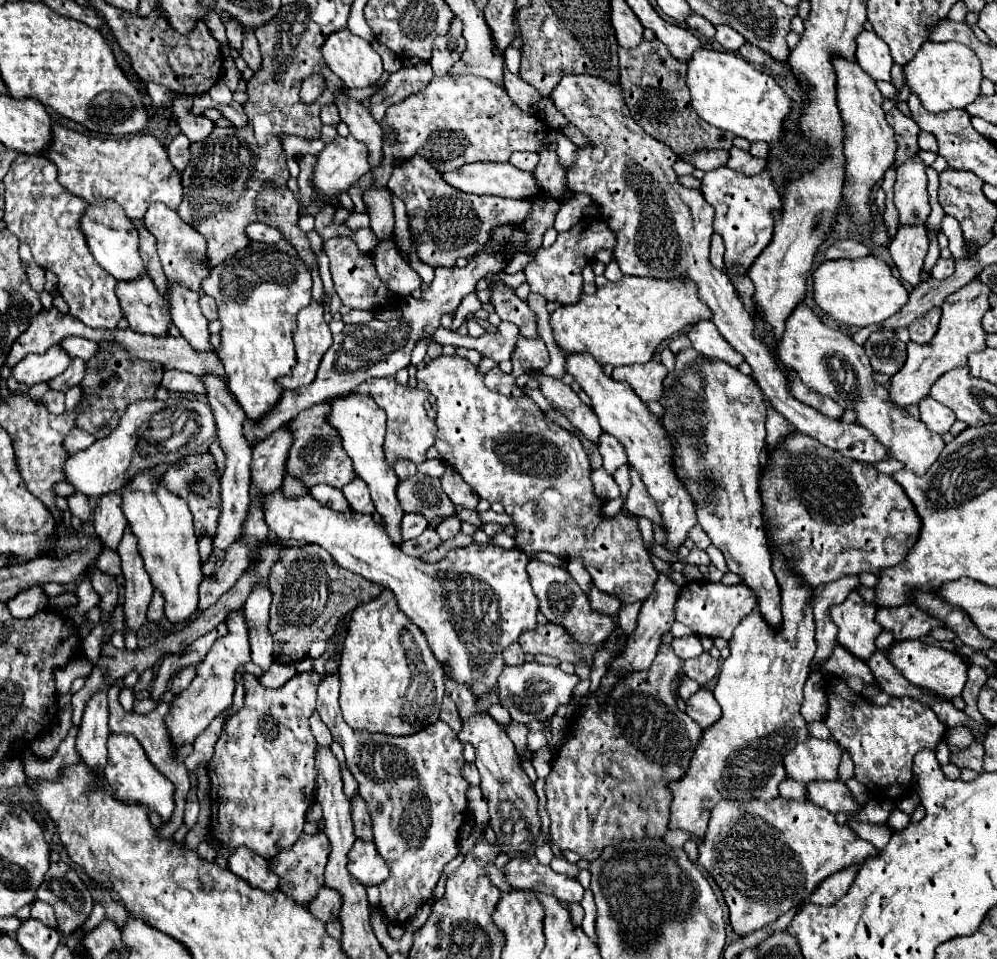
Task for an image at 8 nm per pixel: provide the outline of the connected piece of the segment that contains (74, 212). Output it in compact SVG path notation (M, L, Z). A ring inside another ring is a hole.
M19 155L3 179L3 221L21 243L27 243L31 247L37 265L51 269L57 275L57 291L69 305L69 313L73 317L89 327L113 329L123 319L119 299L115 295L117 279L109 277L109 273L105 273L89 253L89 245L81 229L81 217L85 215L89 203L65 189L57 177L57 165L47 157Z

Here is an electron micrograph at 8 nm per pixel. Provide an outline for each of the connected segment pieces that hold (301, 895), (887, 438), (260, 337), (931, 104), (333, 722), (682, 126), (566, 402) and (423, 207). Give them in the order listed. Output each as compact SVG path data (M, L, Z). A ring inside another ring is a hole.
M319 831L315 835L303 833L291 849L285 849L285 853L279 853L271 861L275 873L281 877L281 891L307 909L313 901L313 895L317 895L319 887L323 887L323 883L325 883L323 873L325 873L329 853L331 853L331 845L323 831Z
M799 305L789 315L785 321L785 333L773 351L783 365L797 371L811 391L831 397L843 409L855 411L855 423L873 433L873 437L887 447L889 457L901 461L907 471L923 475L937 461L945 447L941 435L929 431L923 421L915 419L907 409L897 407L897 403L891 401L889 391L873 379L875 371L865 355L865 349L845 333L827 327L807 305Z
M287 239L277 243L253 241L249 251L215 265L201 287L219 307L223 329L217 355L225 367L229 389L243 407L247 421L259 423L283 395L279 377L289 375L297 365L293 333L297 313L311 301L311 271ZM233 293L237 293L237 299Z
M925 41L915 57L903 65L905 83L909 85L911 93L915 93L927 111L939 113L949 109L965 109L969 103L975 101L979 95L981 85L981 63L975 53L961 45L961 43L931 43Z
M339 671L321 679L317 691L317 711L323 723L329 727L333 739L339 741L345 749L347 765L359 783L361 797L369 805L375 835L373 843L391 871L391 877L379 885L381 889L379 909L391 923L407 925L407 919L411 919L417 913L417 909L431 897L443 867L459 853L459 831L467 819L467 789L469 789L469 783L461 775L465 765L463 743L457 739L457 733L443 721L435 721L425 729L421 729L419 733L403 737L353 731L341 715L339 691L341 691Z
M659 39L643 41L643 45L639 45L637 49L619 49L619 69L623 101L629 107L635 123L641 125L641 129L645 129L645 133L649 133L657 141L669 145L679 157L685 157L691 151L733 147L733 133L713 129L713 125L701 121L701 117L693 113L689 89L683 77L687 63L675 59L669 53L667 45L663 45Z
M537 375L539 383L541 383L541 393L545 395L545 399L553 405L555 411L559 411L561 415L565 415L569 419L569 423L581 431L589 441L599 443L599 437L603 433L597 415L593 413L593 409L585 403L581 403L581 399L577 397L577 393L565 385L559 379L551 379L551 377L543 377Z
M421 155L397 167L387 187L405 201L409 225L419 239L417 255L431 267L453 267L457 257L471 259L483 249L491 237L491 229L497 223L521 223L533 209L531 201L461 193L459 189L449 187L441 173L437 173L437 169L433 169L433 165L429 165L429 161L425 161Z

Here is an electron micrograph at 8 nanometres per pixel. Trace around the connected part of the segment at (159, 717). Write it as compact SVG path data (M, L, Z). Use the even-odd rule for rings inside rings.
M111 685L111 687L109 687L109 693L107 693L107 697L109 697L109 729L111 729L111 733L129 733L129 735L135 735L137 741L145 747L145 753L149 755L149 761L151 761L161 773L165 773L165 777L169 777L169 779L175 783L175 787L177 787L177 793L175 793L175 805L177 805L177 807L175 807L175 813L173 813L173 817L171 817L171 821L169 821L167 825L163 825L163 827L157 829L157 833L161 835L161 839L173 839L175 831L183 825L185 799L187 799L187 793L189 793L189 789L191 789L189 777L187 777L187 767L185 767L183 761L185 761L187 755L193 753L193 747L187 745L187 743L183 743L183 745L179 745L179 747L173 745L171 733L169 733L167 723L165 723L165 717L167 717L167 713L171 711L169 705L159 703L151 713L145 713L145 715L139 715L139 713L125 713L123 707L121 707L121 703L119 703L119 693L121 693L121 689L119 689L117 685Z

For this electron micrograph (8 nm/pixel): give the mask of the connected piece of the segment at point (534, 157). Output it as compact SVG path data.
M517 151L509 159L511 165L515 165L517 169L523 169L523 171L533 171L537 161L539 161L539 155L537 153L527 153L527 151Z

